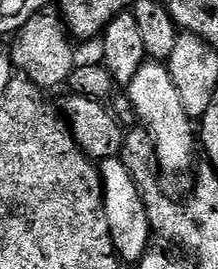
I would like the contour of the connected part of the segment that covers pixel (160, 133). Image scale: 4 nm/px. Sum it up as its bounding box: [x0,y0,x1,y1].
[124,62,196,177]

